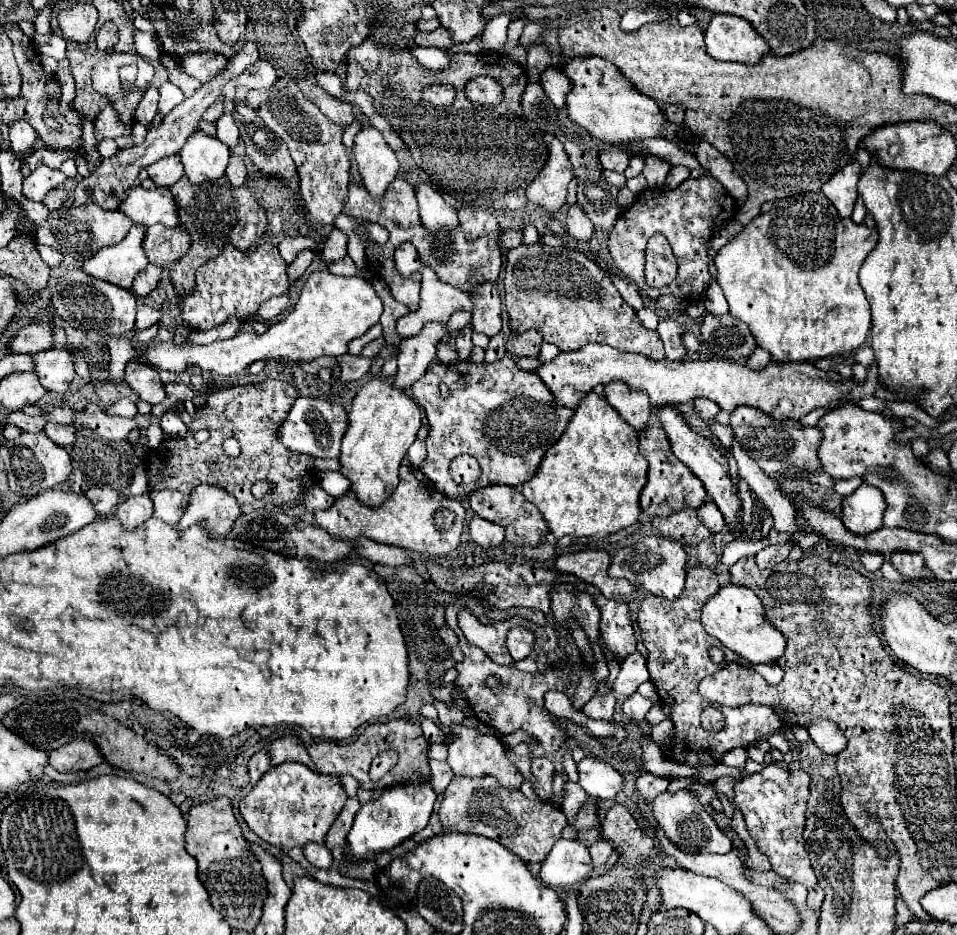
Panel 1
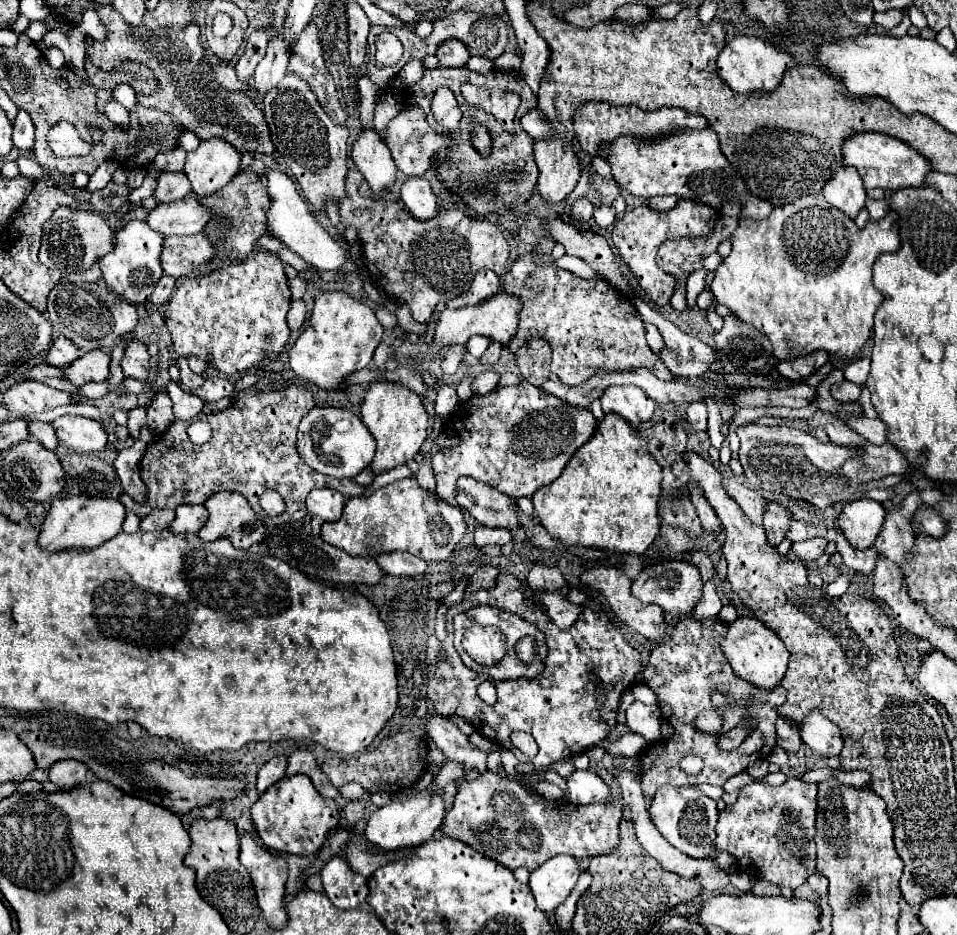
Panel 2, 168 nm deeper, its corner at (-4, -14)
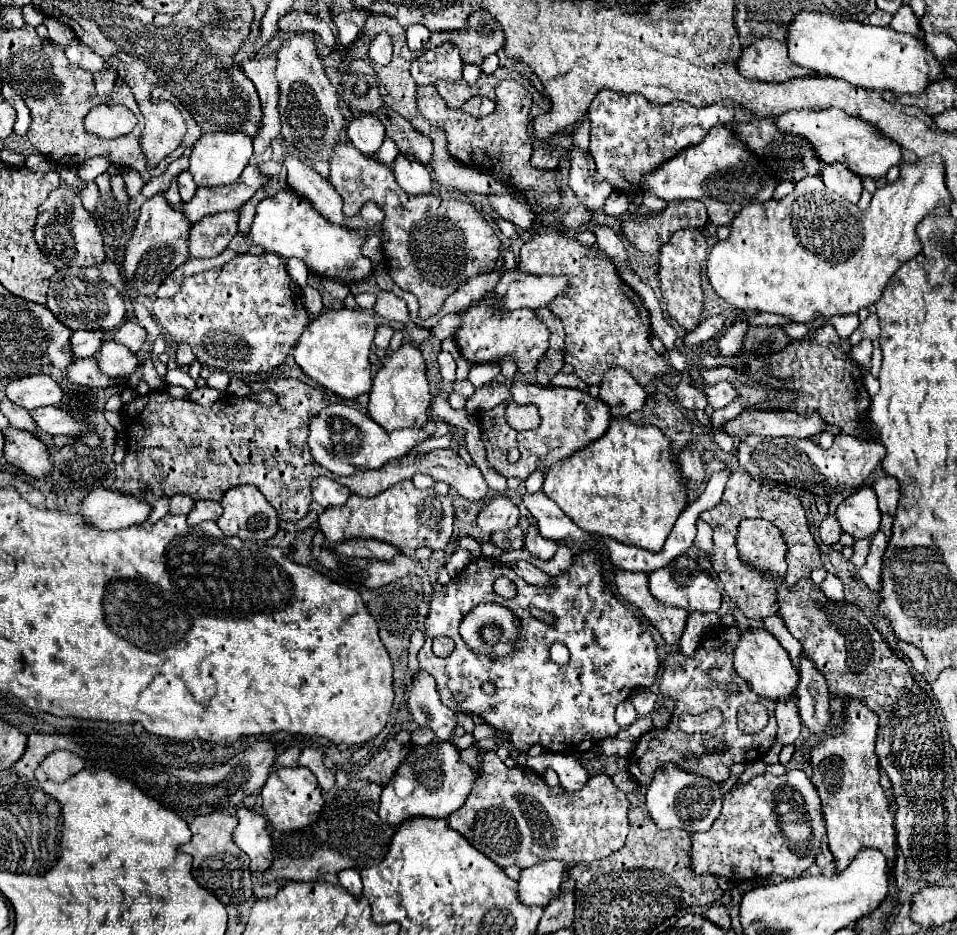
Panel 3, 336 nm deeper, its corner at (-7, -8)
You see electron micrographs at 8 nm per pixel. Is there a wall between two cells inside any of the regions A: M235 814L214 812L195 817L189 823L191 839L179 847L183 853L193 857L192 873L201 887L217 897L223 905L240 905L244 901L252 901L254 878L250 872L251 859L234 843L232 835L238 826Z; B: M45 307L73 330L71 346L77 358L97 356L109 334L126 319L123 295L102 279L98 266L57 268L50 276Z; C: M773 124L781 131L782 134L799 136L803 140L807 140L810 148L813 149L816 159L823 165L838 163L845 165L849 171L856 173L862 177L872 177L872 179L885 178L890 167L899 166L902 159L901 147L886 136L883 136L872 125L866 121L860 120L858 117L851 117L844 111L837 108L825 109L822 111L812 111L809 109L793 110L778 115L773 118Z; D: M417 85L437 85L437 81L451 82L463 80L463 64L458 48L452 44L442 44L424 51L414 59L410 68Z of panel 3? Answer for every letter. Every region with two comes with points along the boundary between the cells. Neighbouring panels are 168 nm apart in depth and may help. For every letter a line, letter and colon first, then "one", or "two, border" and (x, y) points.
A: one
B: two, border (73, 331), (77, 329), (100, 328), (109, 333)
C: one
D: one

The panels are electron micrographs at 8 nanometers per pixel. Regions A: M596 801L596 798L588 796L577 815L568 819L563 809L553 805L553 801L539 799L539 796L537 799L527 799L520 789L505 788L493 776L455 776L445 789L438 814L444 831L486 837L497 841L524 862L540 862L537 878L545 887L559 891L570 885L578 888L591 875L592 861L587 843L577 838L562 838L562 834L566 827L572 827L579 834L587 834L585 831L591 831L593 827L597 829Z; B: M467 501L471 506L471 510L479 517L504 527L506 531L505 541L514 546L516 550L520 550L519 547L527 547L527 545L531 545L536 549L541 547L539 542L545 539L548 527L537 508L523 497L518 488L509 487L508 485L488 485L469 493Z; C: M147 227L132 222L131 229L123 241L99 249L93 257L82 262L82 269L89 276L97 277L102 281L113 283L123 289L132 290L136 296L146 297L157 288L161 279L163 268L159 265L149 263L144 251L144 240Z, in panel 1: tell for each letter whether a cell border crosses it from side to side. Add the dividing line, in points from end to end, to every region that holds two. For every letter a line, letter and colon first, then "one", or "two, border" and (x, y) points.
A: two, border (562, 838), (550, 849), (539, 861)
B: one
C: two, border (149, 263), (133, 279), (132, 289)

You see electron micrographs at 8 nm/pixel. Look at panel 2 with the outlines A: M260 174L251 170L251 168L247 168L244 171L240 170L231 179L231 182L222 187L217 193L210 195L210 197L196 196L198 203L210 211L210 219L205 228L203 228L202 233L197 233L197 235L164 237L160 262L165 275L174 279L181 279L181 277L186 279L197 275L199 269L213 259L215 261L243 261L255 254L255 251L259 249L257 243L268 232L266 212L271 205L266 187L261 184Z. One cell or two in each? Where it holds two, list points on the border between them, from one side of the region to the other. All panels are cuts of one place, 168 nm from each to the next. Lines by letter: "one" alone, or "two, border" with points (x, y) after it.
A: two, border (202, 233), (213, 247), (214, 258)

